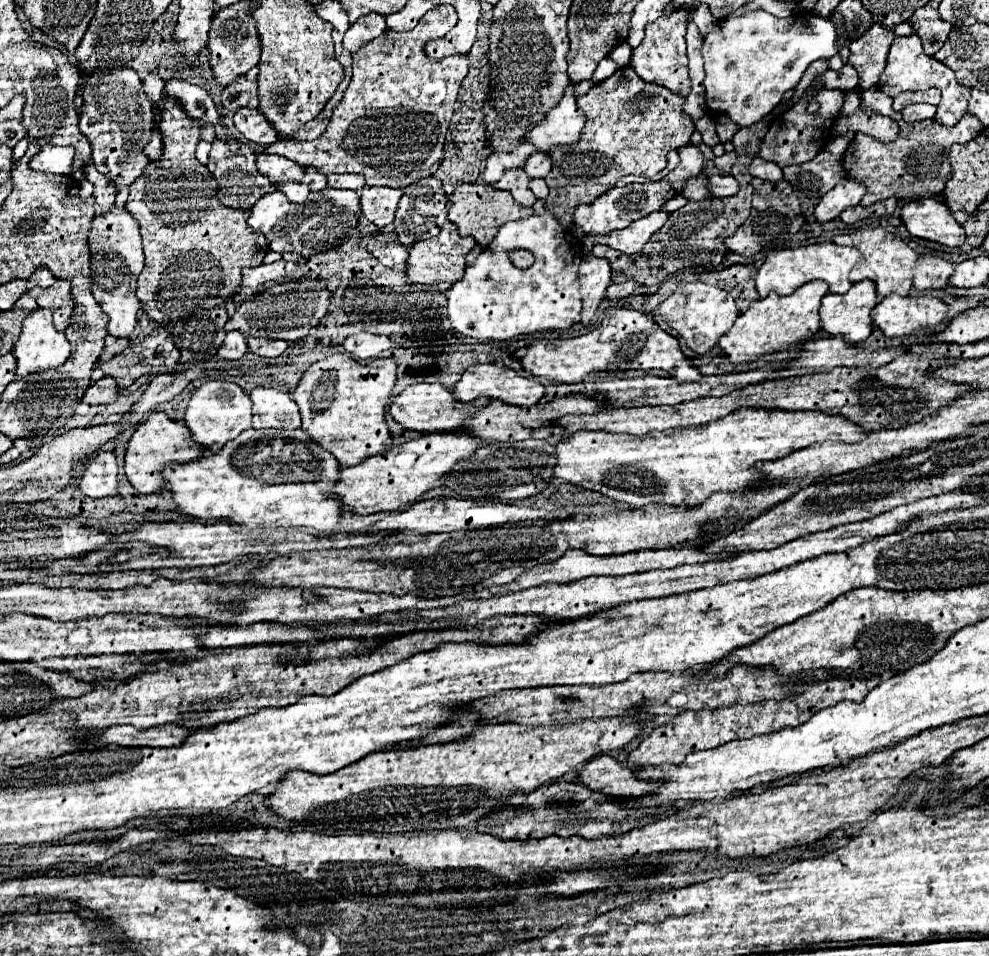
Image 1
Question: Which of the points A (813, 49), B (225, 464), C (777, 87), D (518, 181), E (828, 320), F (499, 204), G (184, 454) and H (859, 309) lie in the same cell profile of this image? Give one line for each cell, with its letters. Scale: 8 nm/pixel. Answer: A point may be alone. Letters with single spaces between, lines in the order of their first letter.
A C
B
D
E H
F
G

